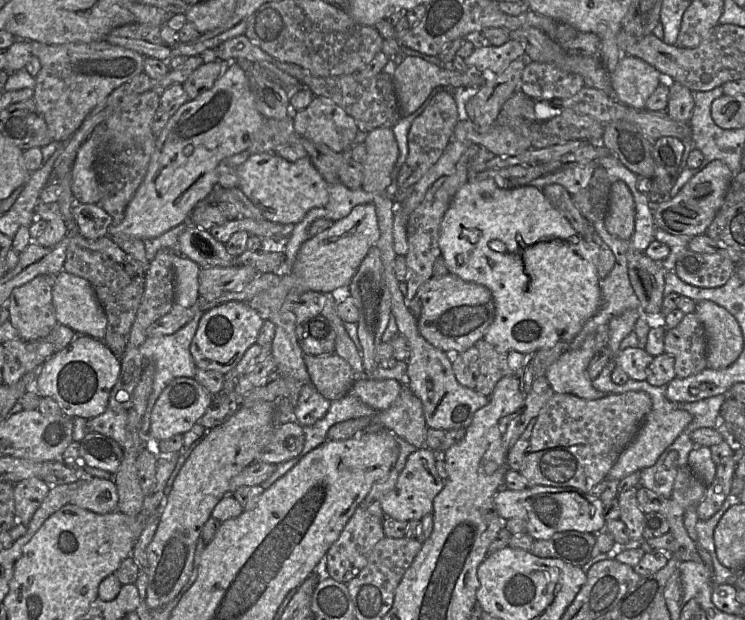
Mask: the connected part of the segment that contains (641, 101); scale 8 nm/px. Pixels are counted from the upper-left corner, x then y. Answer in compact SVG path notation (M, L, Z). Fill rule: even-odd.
M622 55L611 74L613 96L622 104L637 110L643 110L647 99L663 80L665 78L662 74L644 60L629 55Z

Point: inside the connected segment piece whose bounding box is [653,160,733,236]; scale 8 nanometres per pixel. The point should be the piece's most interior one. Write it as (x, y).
(690, 212)

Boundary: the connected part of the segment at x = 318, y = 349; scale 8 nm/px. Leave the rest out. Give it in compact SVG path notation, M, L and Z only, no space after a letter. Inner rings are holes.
M322 315L314 316L297 325L295 334L304 354L322 356L335 353L335 330L330 321Z

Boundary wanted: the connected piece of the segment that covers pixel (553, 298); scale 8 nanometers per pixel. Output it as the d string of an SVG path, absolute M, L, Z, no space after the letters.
M470 177L456 192L443 216L438 243L449 273L465 281L481 284L491 291L496 314L483 340L491 344L499 352L518 351L520 353L529 353L553 347L558 342L570 342L578 335L585 322L594 316L601 306L601 278L597 271L596 253L570 222L552 206L542 191L534 186L523 185L517 188L499 188L492 179L477 180Z

